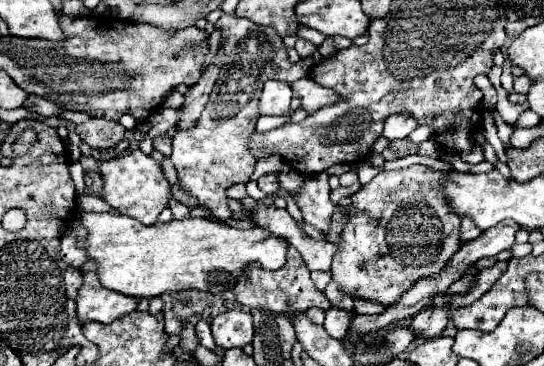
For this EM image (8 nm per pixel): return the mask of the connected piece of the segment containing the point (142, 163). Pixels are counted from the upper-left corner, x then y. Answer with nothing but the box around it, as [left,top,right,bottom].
[99,149,171,225]

